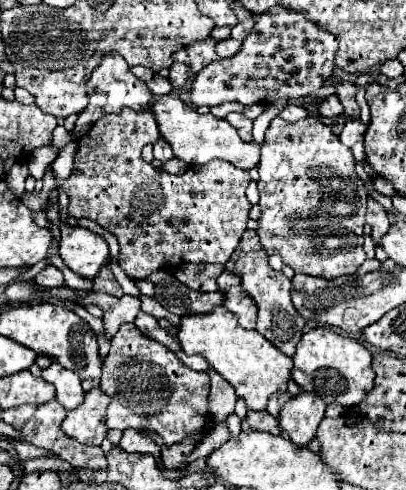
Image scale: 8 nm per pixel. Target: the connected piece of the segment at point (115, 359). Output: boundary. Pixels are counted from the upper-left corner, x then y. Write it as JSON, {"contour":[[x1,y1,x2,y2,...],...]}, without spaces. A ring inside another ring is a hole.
{"contour":[[134,323,120,325,118,333,110,339,110,353,104,361,102,381,100,381,100,389,106,395,110,395,110,399,112,399,112,403,108,405,108,419,106,419,108,429,120,429,120,431,152,429,162,435,166,445,178,443,186,435,200,433,204,429,204,425,210,421,210,417,208,417,208,387,210,387,210,379,206,373,184,367,172,351,168,351,158,341,142,335]]}

